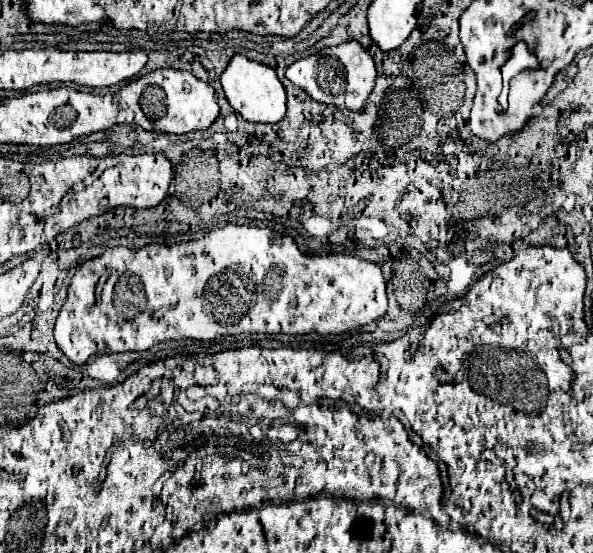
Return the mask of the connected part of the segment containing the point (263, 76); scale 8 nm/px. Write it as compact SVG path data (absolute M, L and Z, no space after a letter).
M235 54L229 60L225 72L221 74L221 84L223 84L225 98L229 100L229 104L235 108L235 112L243 120L273 124L273 122L279 122L285 116L285 110L287 110L287 106L285 106L285 88L279 82L273 68Z

